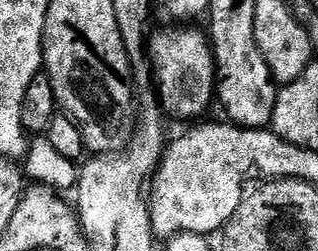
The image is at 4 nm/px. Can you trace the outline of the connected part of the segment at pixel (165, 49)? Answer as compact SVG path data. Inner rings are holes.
M169 25L166 31L152 32L147 43L148 58L153 58L153 71L161 86L160 106L181 119L200 120L205 110L215 103L218 90L217 60L210 36L187 25Z

